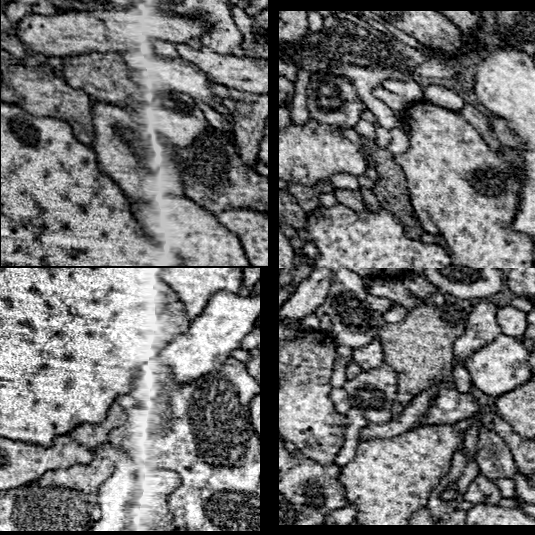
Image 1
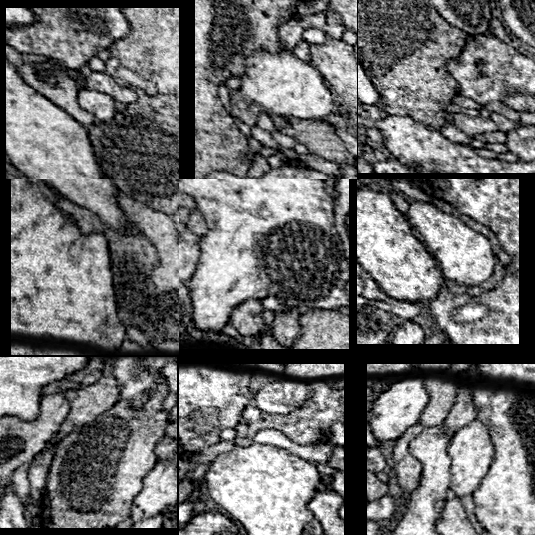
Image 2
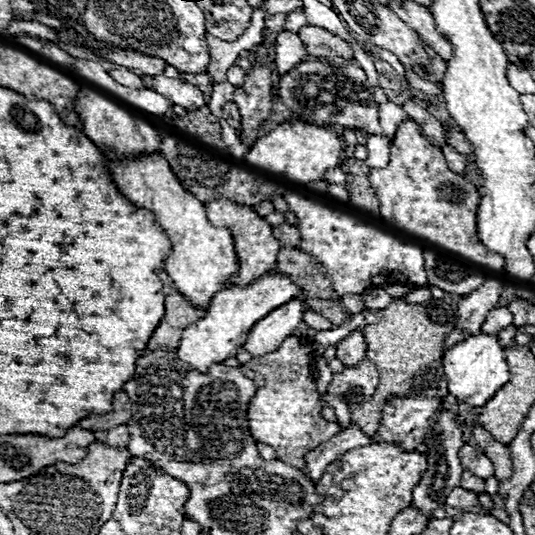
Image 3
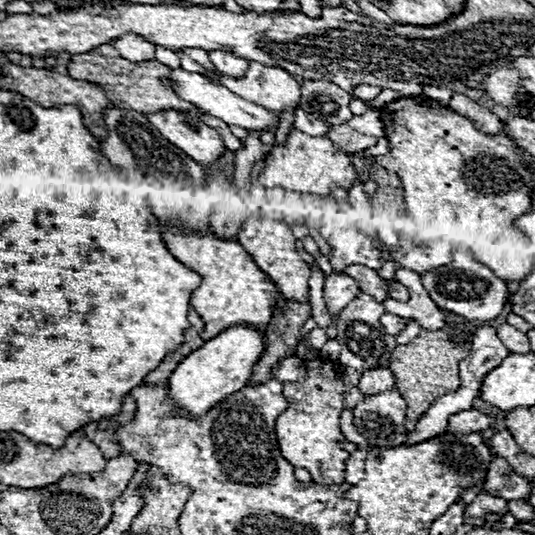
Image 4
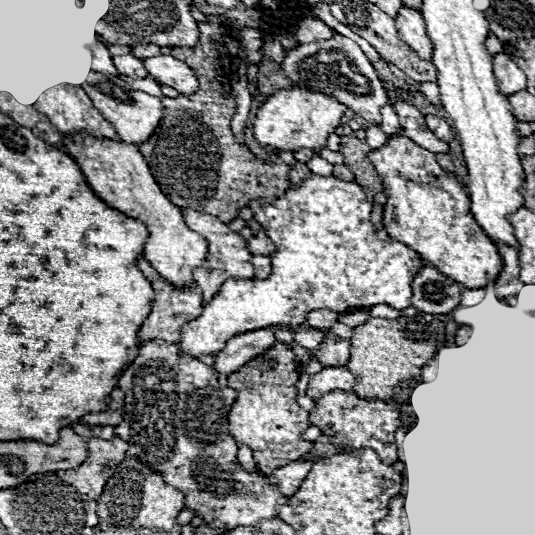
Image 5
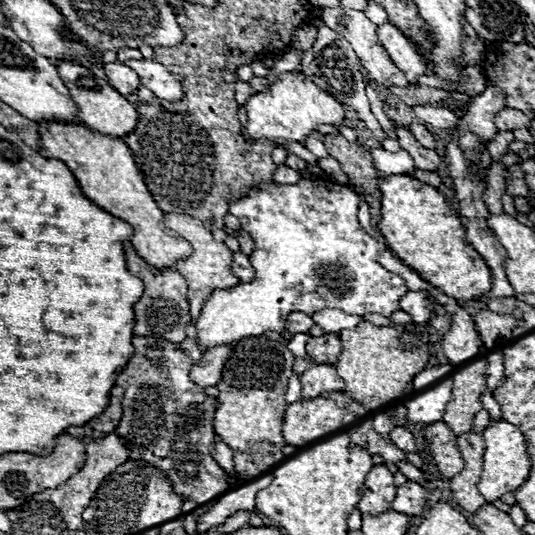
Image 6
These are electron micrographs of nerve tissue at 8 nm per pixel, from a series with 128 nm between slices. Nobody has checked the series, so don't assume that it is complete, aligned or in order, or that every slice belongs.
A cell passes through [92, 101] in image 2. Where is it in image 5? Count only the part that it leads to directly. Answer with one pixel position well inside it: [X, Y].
[130, 66]

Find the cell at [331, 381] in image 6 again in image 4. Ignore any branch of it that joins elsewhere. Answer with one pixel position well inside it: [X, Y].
[382, 419]

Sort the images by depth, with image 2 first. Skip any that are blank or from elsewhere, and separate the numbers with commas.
2, 6, 5, 3, 1, 4

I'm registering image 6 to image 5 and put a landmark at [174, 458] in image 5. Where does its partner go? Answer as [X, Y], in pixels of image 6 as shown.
[177, 466]

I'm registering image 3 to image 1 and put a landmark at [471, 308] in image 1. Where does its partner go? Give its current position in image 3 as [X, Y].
[468, 307]

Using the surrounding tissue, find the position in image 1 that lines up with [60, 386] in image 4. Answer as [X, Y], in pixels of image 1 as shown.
[46, 388]

